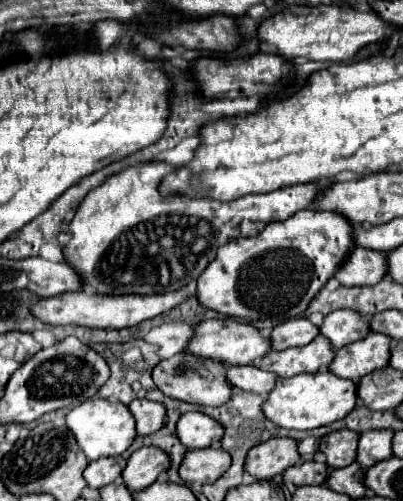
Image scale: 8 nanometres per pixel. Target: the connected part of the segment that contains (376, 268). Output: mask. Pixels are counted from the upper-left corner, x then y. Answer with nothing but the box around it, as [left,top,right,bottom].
[335,249,387,287]

